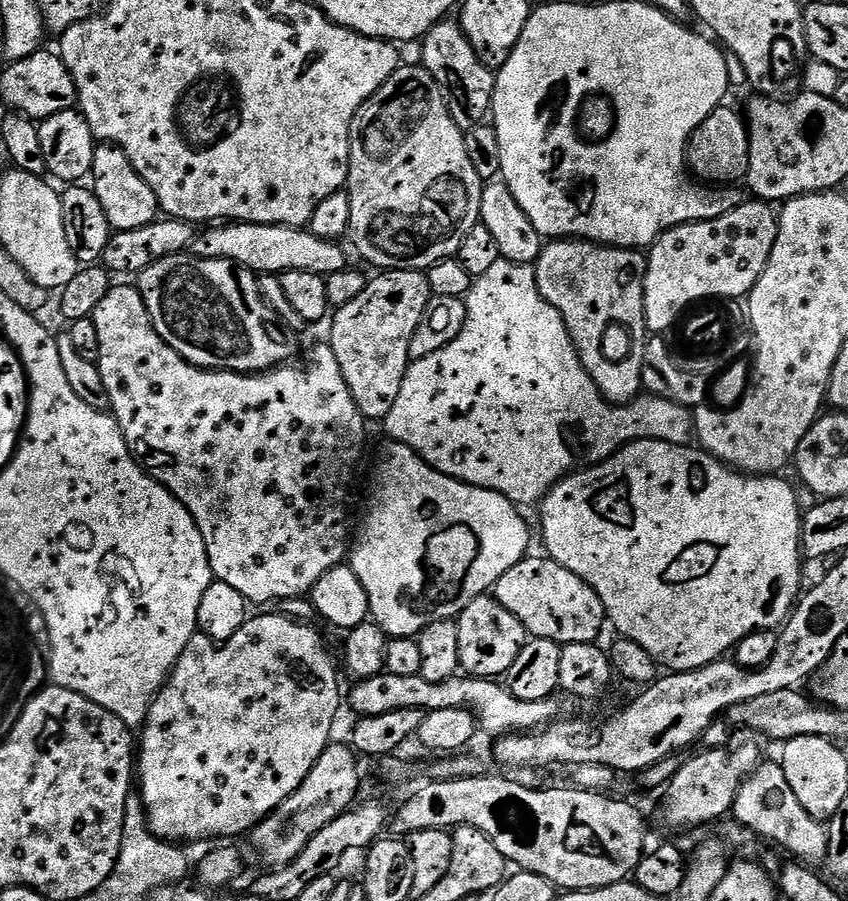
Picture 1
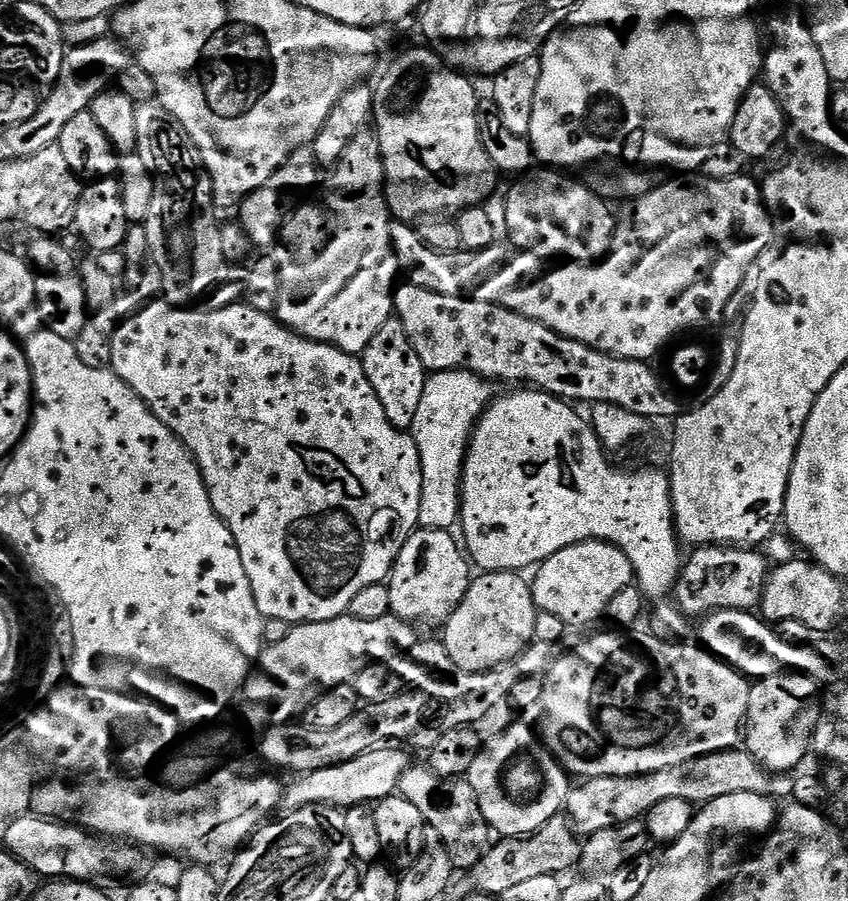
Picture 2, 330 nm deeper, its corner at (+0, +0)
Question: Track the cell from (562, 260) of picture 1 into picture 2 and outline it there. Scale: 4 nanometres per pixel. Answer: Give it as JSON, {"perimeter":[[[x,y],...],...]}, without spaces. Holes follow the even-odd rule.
{"perimeter":[[[544,166],[539,170],[533,171],[531,175],[527,177],[528,180],[525,184],[520,184],[516,189],[513,190],[512,193],[507,193],[506,196],[506,226],[508,227],[508,231],[506,233],[507,239],[511,241],[515,247],[519,248],[521,252],[529,252],[530,254],[534,254],[535,256],[539,256],[541,261],[544,262],[552,262],[548,260],[552,260],[555,256],[561,256],[559,259],[564,262],[599,262],[607,256],[608,251],[612,249],[612,237],[616,234],[616,226],[618,223],[617,213],[612,213],[613,205],[609,203],[607,199],[599,191],[596,192],[592,188],[587,188],[586,185],[583,184],[580,180],[575,180],[575,175],[569,174],[564,170],[553,170],[551,167]]]}

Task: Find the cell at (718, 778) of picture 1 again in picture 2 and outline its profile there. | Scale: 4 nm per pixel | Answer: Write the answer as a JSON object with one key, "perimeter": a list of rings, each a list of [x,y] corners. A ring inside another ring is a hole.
{"perimeter":[[[791,670],[782,671],[777,676],[767,676],[752,684],[746,721],[746,751],[768,771],[777,774],[791,773],[791,768],[798,767],[803,762],[804,755],[809,755],[812,736],[822,721],[822,688],[816,684],[819,684],[817,677]]]}

